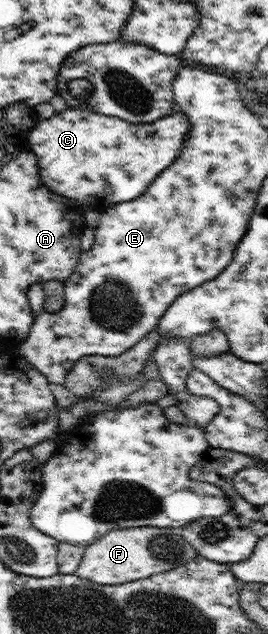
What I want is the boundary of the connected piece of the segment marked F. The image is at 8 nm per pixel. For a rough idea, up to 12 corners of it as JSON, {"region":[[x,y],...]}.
{"region":[[113,529],[75,574],[120,585],[186,565],[177,529]]}

